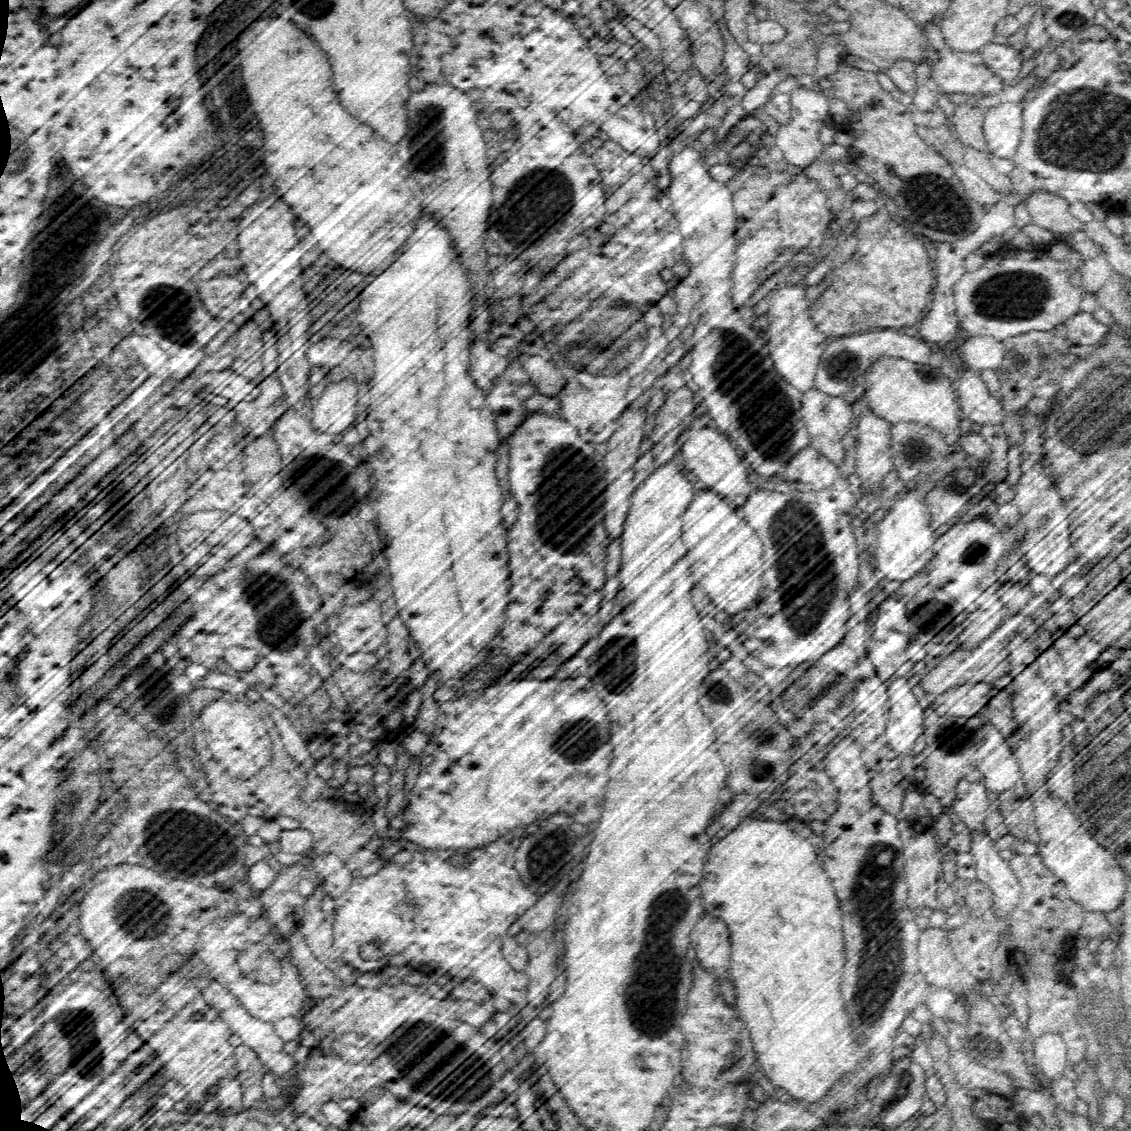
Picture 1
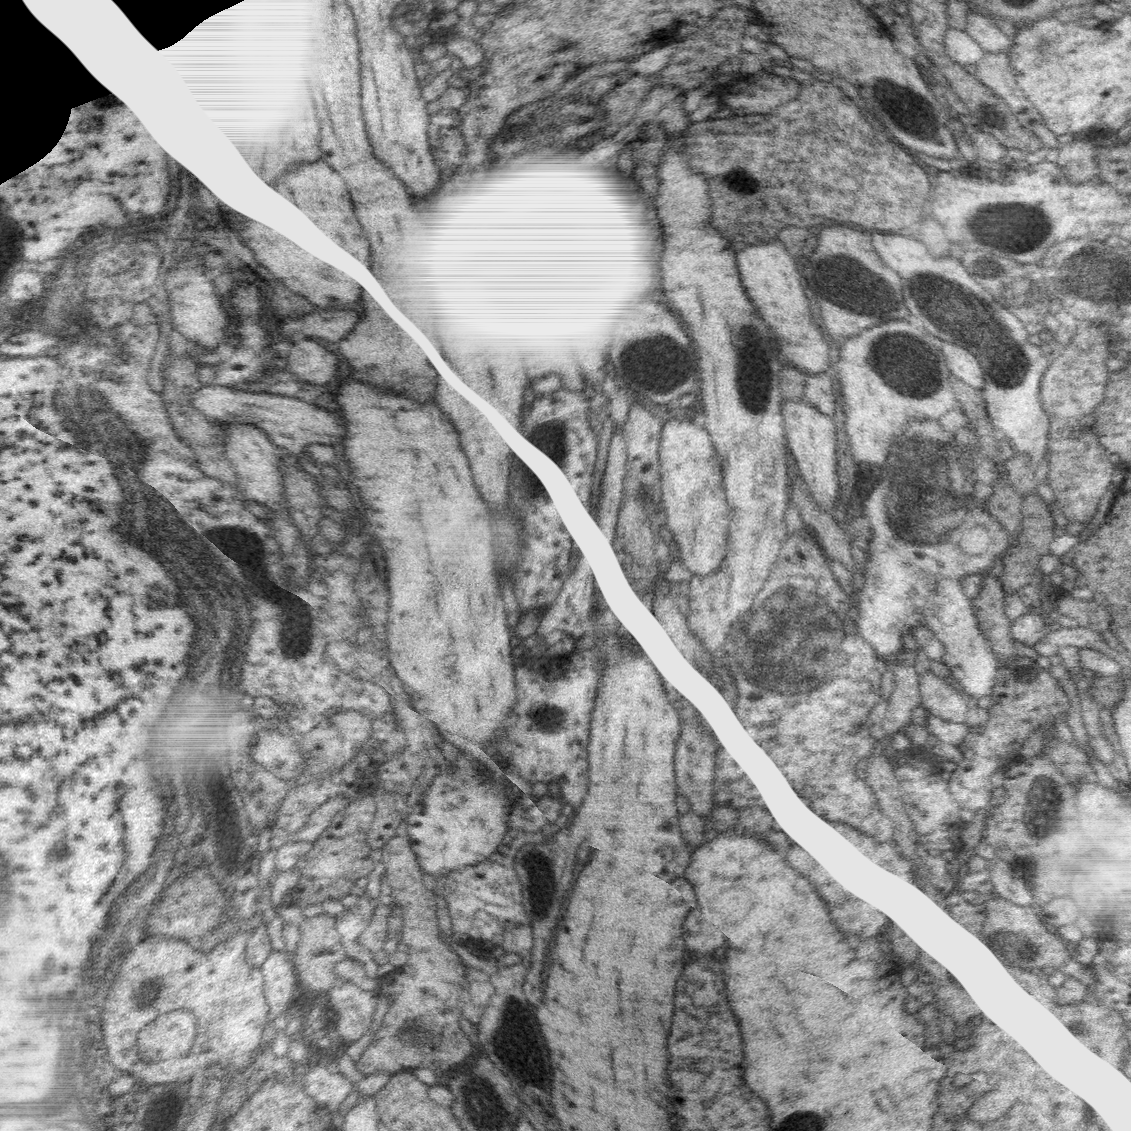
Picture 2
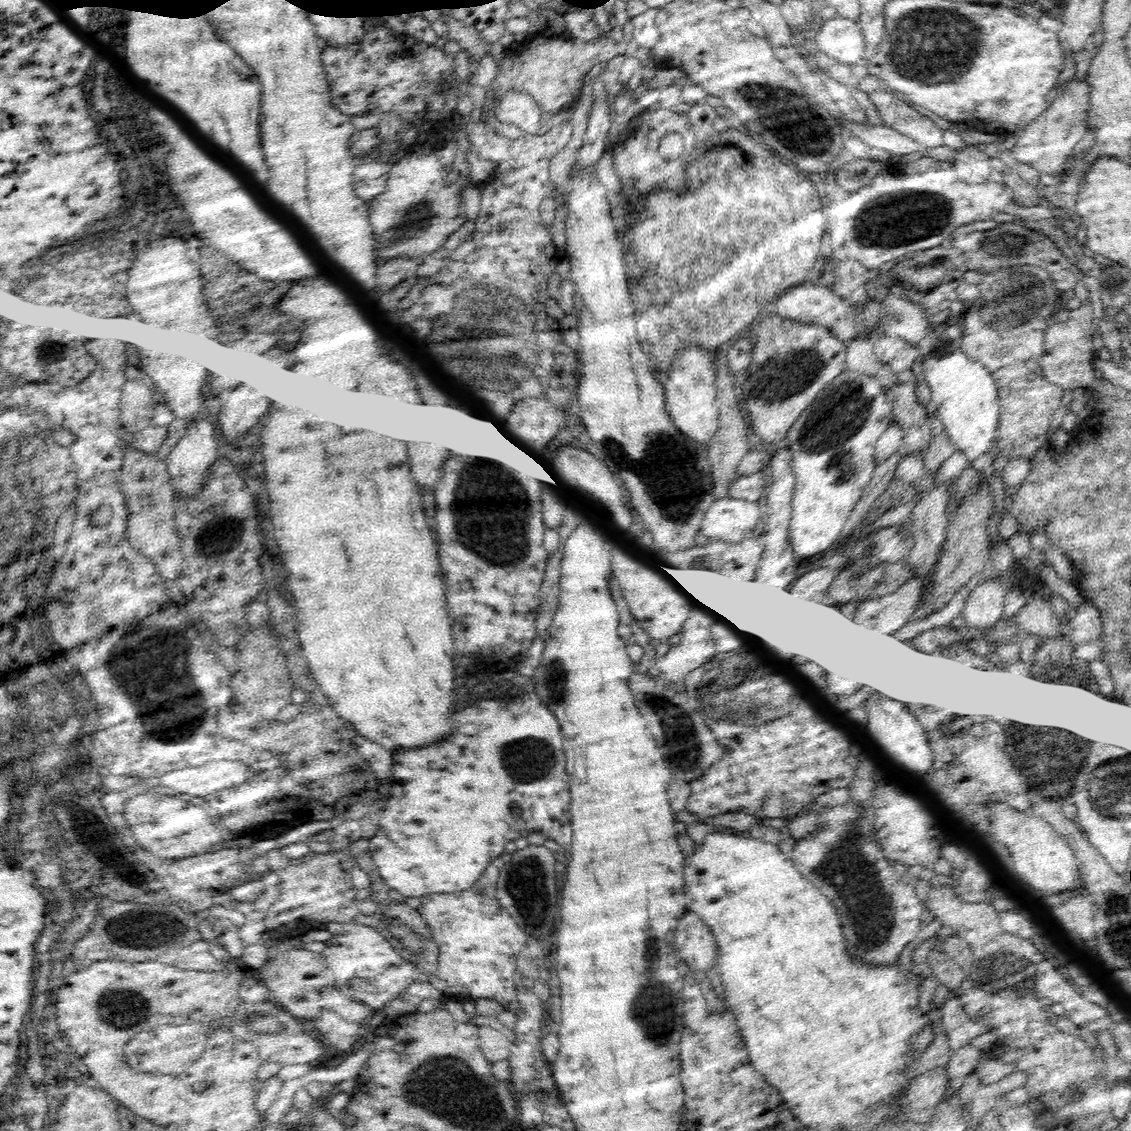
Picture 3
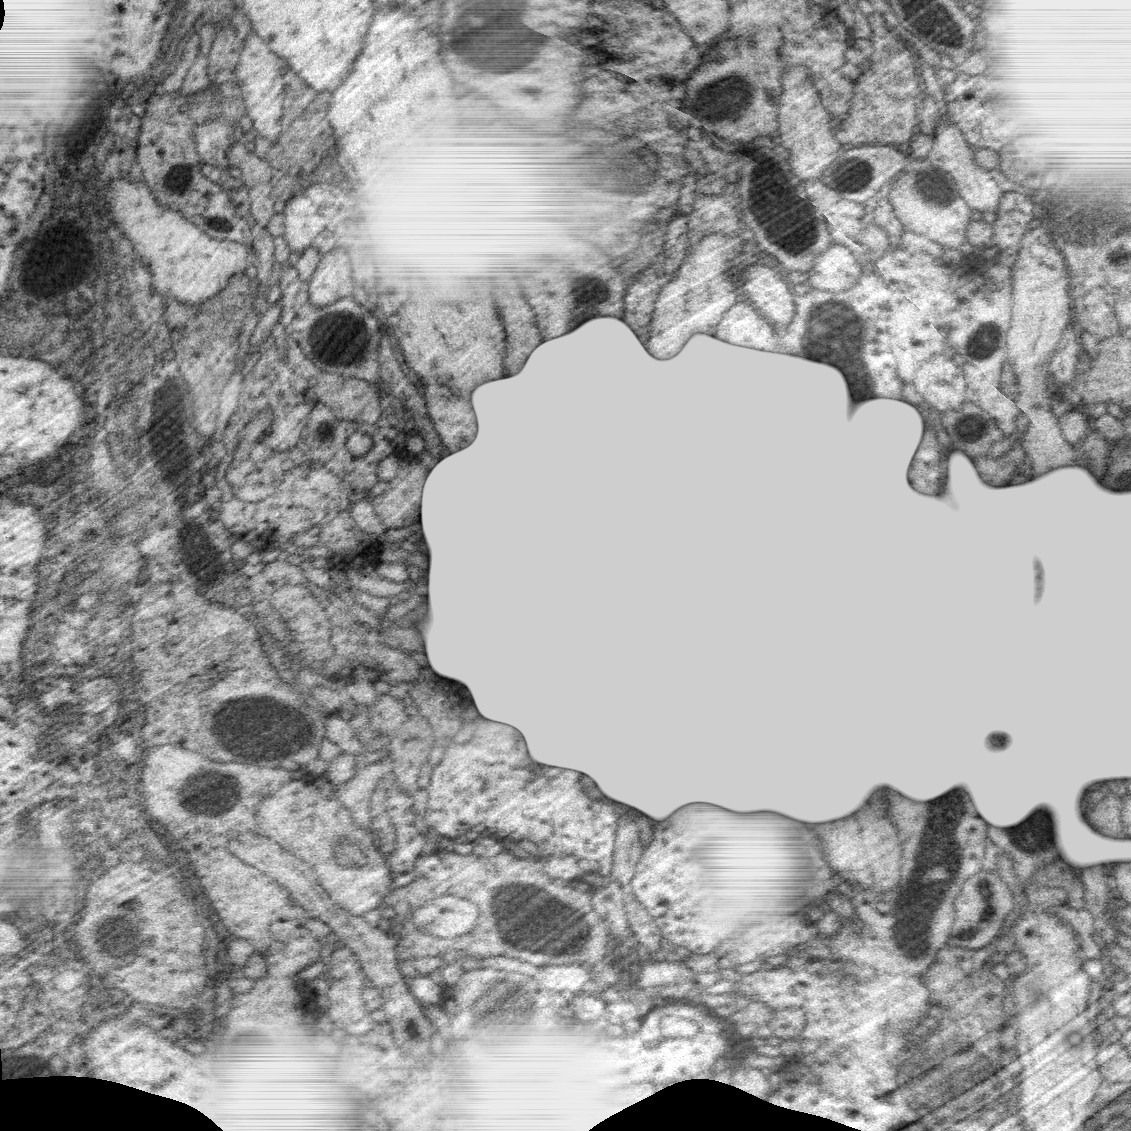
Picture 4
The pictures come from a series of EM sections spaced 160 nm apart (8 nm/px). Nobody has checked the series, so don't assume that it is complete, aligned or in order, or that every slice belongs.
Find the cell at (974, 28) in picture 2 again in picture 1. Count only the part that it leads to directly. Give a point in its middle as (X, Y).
(1006, 63)

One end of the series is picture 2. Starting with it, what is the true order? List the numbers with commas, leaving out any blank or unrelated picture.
2, 3, 1, 4

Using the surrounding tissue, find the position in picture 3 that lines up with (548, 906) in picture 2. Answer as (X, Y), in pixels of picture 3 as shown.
(540, 929)

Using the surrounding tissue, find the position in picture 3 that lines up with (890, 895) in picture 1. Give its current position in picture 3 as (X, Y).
(876, 862)

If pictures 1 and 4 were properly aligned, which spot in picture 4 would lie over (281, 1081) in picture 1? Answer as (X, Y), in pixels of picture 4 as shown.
(362, 952)

